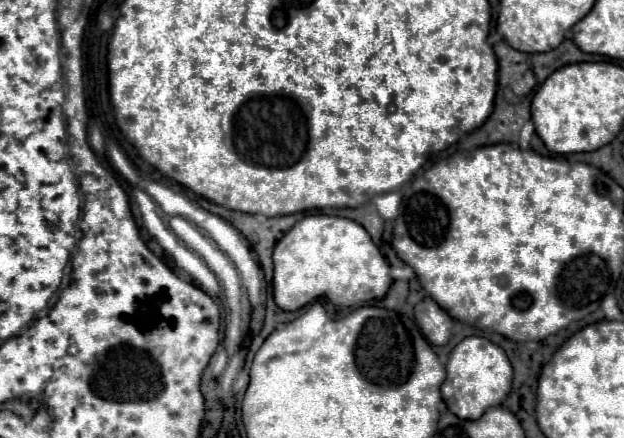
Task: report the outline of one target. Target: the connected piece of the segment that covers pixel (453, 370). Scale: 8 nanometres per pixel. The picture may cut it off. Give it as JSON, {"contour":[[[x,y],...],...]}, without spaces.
{"contour":[[[469,336],[461,340],[449,354],[447,378],[441,386],[441,394],[449,412],[453,412],[457,418],[479,420],[485,414],[485,410],[499,406],[503,402],[503,398],[511,390],[511,380],[513,380],[513,368],[503,348],[495,346],[487,338]]]}

